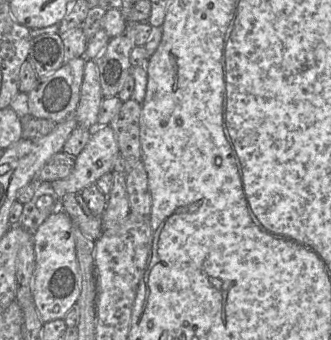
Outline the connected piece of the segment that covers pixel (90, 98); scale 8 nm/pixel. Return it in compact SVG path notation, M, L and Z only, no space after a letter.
M85 59L80 100L74 113L78 127L94 129L98 126L98 113L103 98L96 62Z

